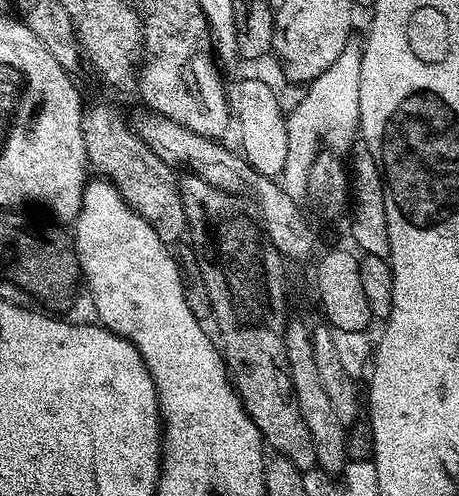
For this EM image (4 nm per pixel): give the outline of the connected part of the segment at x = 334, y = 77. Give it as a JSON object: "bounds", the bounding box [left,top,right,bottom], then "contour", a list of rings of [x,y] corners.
{"bounds":[282,39,362,202],"contour":[[[353,39],[342,47],[342,55],[307,86],[308,94],[297,103],[286,117],[286,167],[282,174],[282,186],[292,200],[303,202],[308,196],[308,176],[317,153],[321,152],[320,140],[331,133],[340,133],[345,143],[353,140],[360,128],[358,87],[362,75],[361,42]]]}

